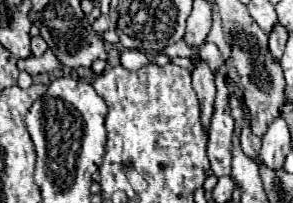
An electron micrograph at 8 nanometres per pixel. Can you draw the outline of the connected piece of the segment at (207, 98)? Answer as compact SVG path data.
M200 61L194 69L192 69L192 87L194 91L198 93L198 101L200 101L200 121L202 121L202 127L204 127L204 133L206 129L210 129L210 117L214 113L214 97L216 97L216 87L214 87L214 75L210 71L210 67Z

